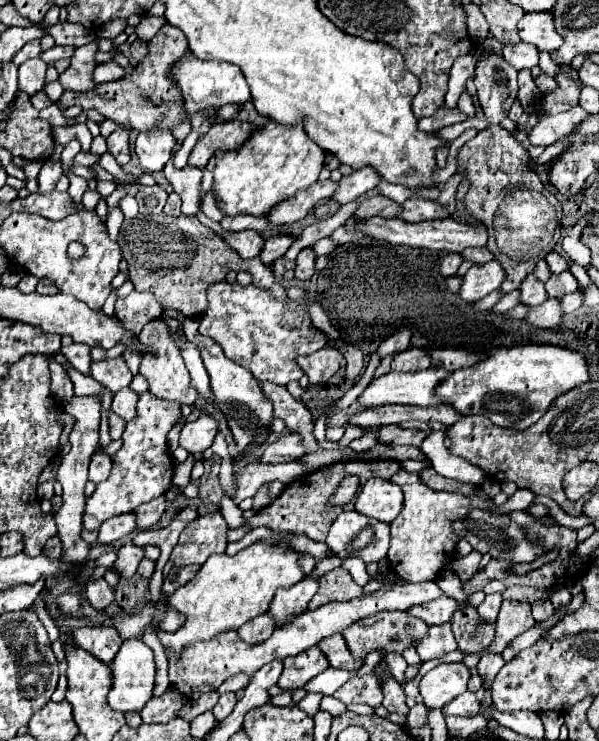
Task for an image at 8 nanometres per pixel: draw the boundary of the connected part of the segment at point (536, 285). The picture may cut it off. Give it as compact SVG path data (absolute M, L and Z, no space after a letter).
M534 274L526 276L526 280L520 286L520 292L522 292L522 304L528 304L528 306L538 306L548 300L544 282L540 282Z

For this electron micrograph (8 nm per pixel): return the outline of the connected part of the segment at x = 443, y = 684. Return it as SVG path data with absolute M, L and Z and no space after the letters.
M462 662L438 664L420 680L420 694L428 708L442 708L454 696L466 692L470 670Z

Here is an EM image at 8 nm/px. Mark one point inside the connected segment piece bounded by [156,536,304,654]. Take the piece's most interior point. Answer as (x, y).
(228, 590)

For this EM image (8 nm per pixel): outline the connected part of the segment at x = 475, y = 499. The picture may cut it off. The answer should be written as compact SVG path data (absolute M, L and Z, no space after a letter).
M400 468L392 476L392 482L398 484L404 492L404 508L398 514L398 520L390 524L392 540L390 540L388 560L390 560L390 568L408 582L436 580L440 570L444 570L450 563L456 542L458 542L452 530L452 522L456 518L466 516L466 512L472 508L486 508L486 510L494 510L500 514L508 514L512 510L526 510L534 502L534 496L536 496L528 488L518 488L516 494L510 496L508 502L498 508L492 502L482 500L480 496L454 496L450 492L436 492L428 488L426 484L422 484L418 474L406 472L404 468Z

